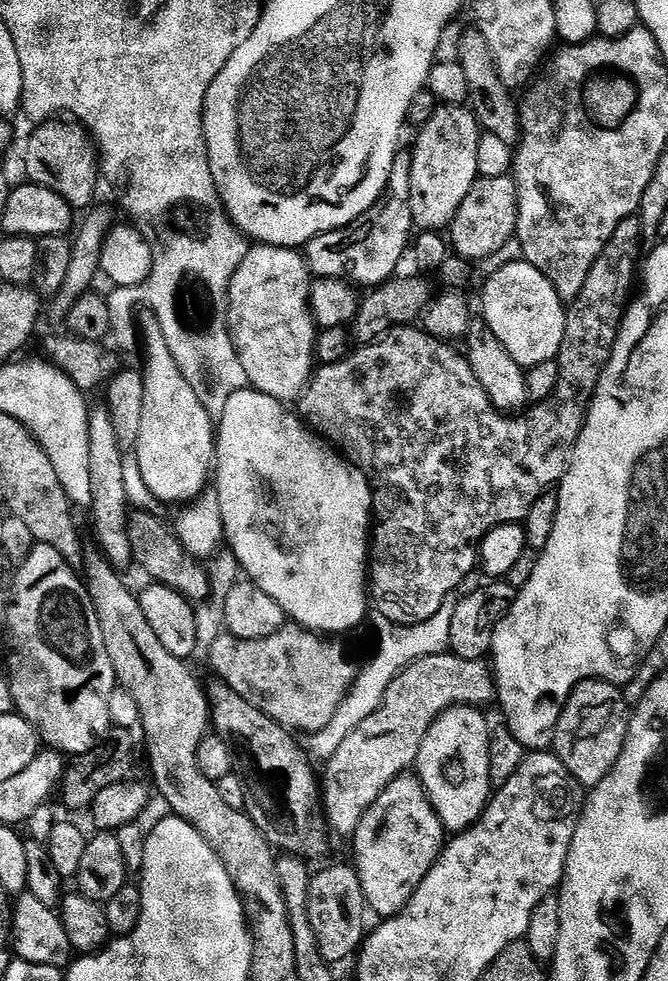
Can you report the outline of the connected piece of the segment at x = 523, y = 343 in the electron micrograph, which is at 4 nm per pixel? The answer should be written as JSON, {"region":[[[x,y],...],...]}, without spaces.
{"region":[[[516,258],[513,264],[504,264],[484,284],[484,312],[482,318],[494,330],[498,342],[510,350],[510,358],[518,362],[521,368],[531,370],[539,364],[551,365],[560,354],[562,338],[566,334],[566,311],[565,301],[560,299],[558,290],[545,276],[534,266],[525,264],[523,259]]]}

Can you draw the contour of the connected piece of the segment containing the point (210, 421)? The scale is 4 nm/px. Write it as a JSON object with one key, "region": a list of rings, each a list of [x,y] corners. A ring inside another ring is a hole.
{"region":[[[148,318],[142,324],[142,342],[148,350],[148,365],[142,368],[144,373],[144,413],[142,426],[136,436],[134,451],[136,451],[136,468],[140,471],[140,480],[148,487],[148,492],[156,500],[164,504],[187,505],[201,497],[209,487],[214,476],[216,463],[216,434],[217,425],[214,417],[206,406],[198,400],[193,387],[183,378],[181,370],[167,349],[162,330],[155,319]]]}

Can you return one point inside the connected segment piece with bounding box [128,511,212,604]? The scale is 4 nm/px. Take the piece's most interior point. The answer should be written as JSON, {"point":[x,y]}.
{"point":[156,548]}

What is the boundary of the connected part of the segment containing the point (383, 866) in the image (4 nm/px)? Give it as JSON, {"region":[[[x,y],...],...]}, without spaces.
{"region":[[[415,775],[399,776],[386,788],[360,819],[354,837],[356,860],[354,867],[360,875],[364,902],[380,918],[397,916],[410,902],[414,890],[430,874],[446,843],[446,829],[432,809],[424,785]]]}

